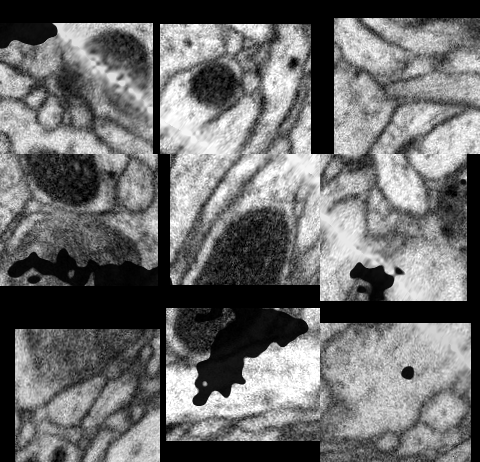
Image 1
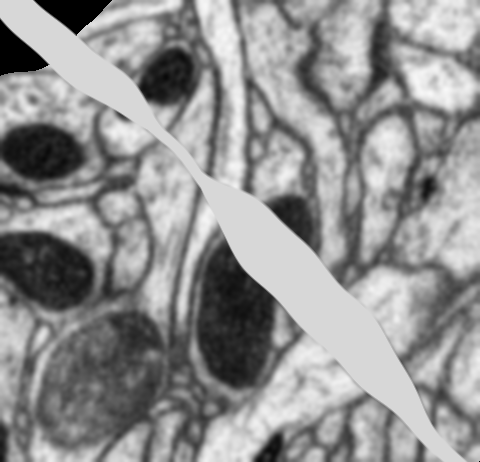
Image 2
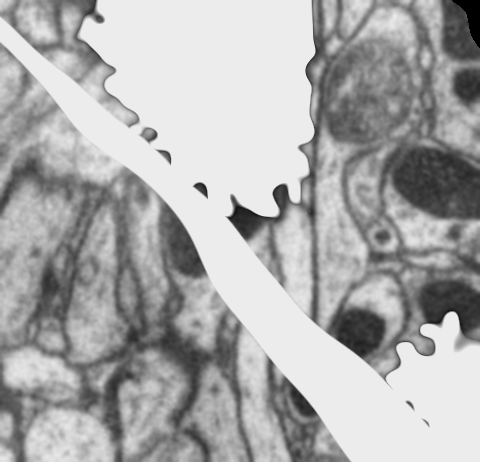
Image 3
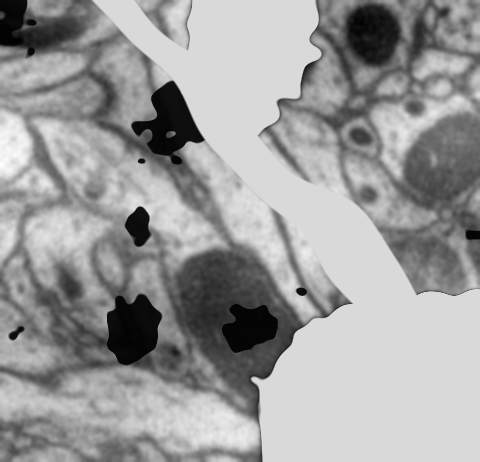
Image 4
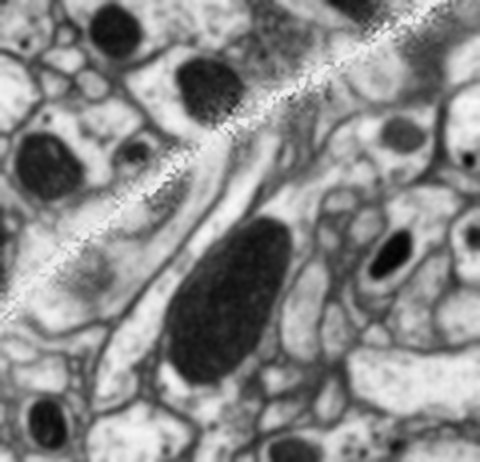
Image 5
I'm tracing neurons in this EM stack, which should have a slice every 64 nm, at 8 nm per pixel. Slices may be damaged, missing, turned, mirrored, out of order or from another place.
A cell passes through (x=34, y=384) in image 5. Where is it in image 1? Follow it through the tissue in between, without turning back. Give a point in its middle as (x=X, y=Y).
(x=68, y=409)

